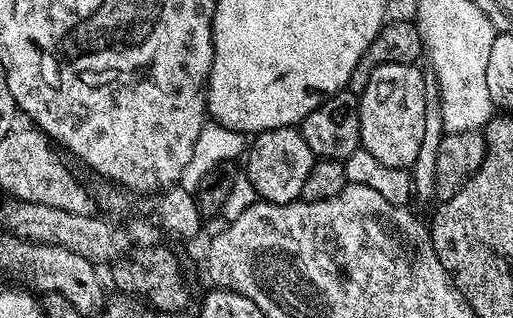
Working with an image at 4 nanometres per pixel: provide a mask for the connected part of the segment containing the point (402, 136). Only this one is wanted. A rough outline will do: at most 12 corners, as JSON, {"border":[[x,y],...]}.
{"border":[[381,64],[359,94],[361,148],[412,169],[423,139],[417,64]]}

